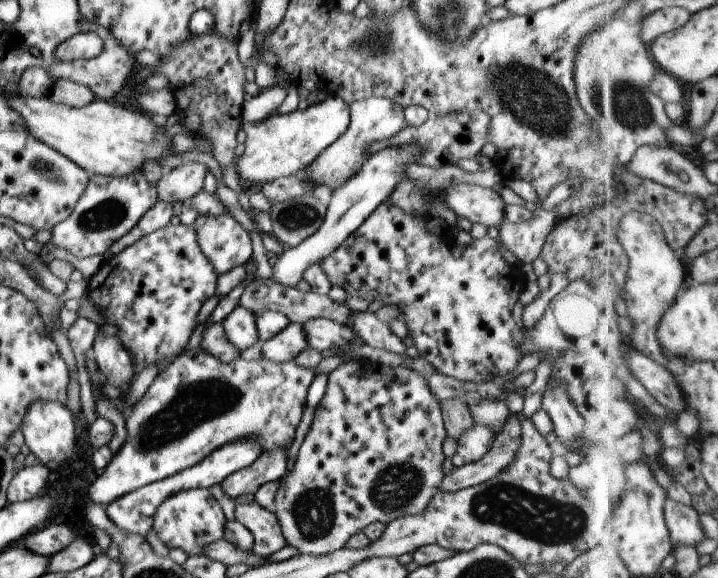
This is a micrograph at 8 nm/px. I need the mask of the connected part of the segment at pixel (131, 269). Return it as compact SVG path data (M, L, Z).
M182 224L168 225L140 240L137 240L136 243L127 246L124 250L121 250L118 254L114 256L104 258L101 262L99 270L94 273L93 276L87 281L87 289L83 301L86 300L86 297L97 307L106 323L114 324L118 327L117 335L115 336L121 343L122 346L129 352L133 362L135 363L136 368L142 370L144 367L149 367L154 365L160 371L164 370L180 353L186 351L186 346L188 346L188 341L192 338L192 333L194 332L196 324L196 316L202 305L206 300L212 298L215 295L217 278L219 276L215 273L214 267L202 250L198 246L197 234L192 226L185 226Z

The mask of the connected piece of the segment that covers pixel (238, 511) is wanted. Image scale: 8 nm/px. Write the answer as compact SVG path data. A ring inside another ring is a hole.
M255 500L250 504L235 506L236 521L243 524L254 537L252 552L269 557L286 545L277 516Z

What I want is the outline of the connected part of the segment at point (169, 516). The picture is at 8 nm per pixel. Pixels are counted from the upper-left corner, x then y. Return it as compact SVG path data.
M188 489L162 501L154 516L153 531L169 549L180 548L187 556L196 556L202 555L210 543L223 538L226 523L222 507L210 490Z

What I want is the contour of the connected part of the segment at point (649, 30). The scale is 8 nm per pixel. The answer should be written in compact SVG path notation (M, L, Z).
M683 6L668 7L647 16L643 28L643 39L651 46L665 34L686 26L694 16L691 10Z

